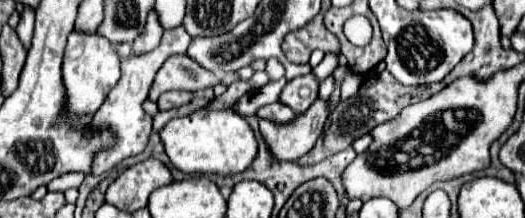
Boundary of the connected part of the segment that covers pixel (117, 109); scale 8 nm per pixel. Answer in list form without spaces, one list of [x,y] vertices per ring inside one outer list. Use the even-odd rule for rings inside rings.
[[[175,27],[175,29],[169,29],[163,33],[163,39],[161,39],[161,45],[147,53],[147,55],[133,55],[131,59],[123,59],[121,61],[121,71],[123,71],[123,77],[119,79],[119,83],[109,91],[105,103],[101,105],[101,109],[95,113],[95,119],[93,119],[93,125],[103,129],[103,127],[111,127],[111,131],[115,133],[117,137],[117,143],[113,149],[107,149],[107,151],[101,151],[97,157],[95,157],[95,163],[93,163],[93,175],[101,175],[109,169],[113,169],[117,163],[121,163],[123,159],[127,157],[133,157],[137,153],[141,153],[149,141],[149,135],[151,135],[151,117],[147,117],[147,113],[143,111],[141,103],[147,99],[147,93],[151,89],[151,83],[153,83],[153,77],[155,73],[159,71],[159,67],[171,57],[171,55],[179,55],[179,53],[185,53],[187,47],[189,47],[189,33],[185,31],[185,27]]]

